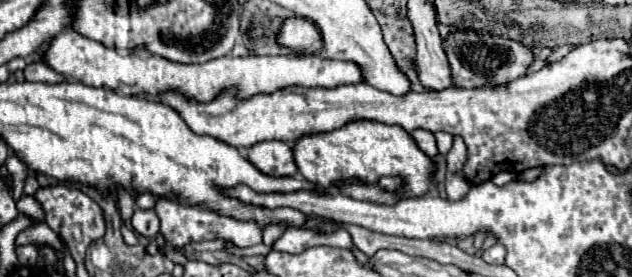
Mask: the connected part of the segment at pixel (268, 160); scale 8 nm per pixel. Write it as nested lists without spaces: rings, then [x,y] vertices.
[[[261,141],[249,149],[249,161],[271,177],[299,177],[293,149],[285,141]]]

